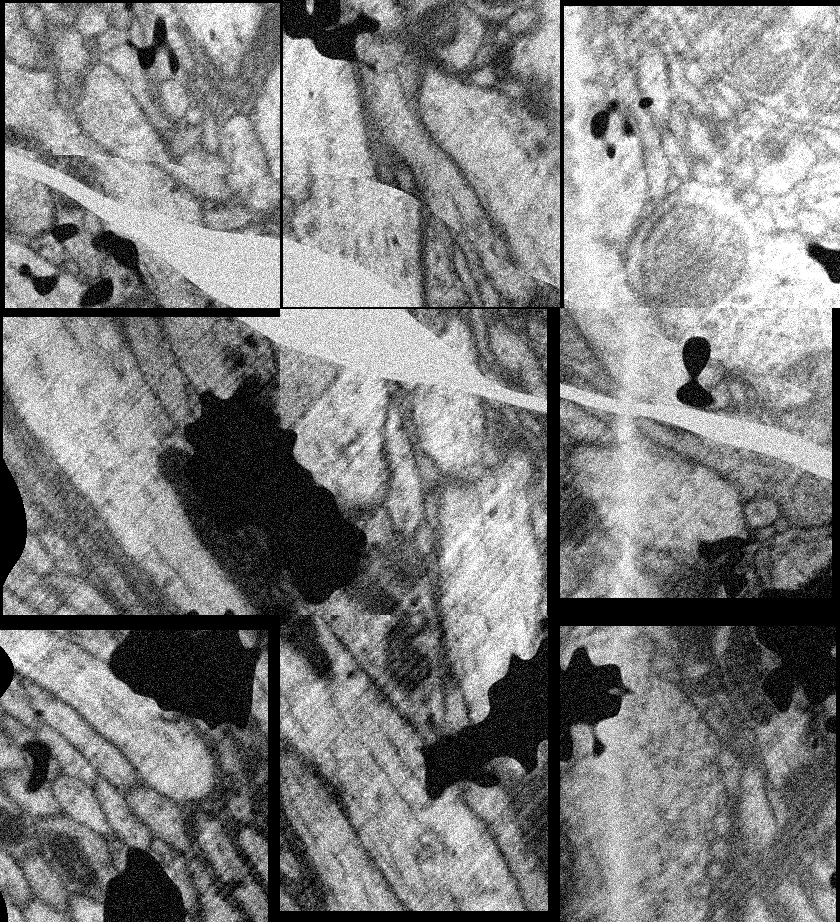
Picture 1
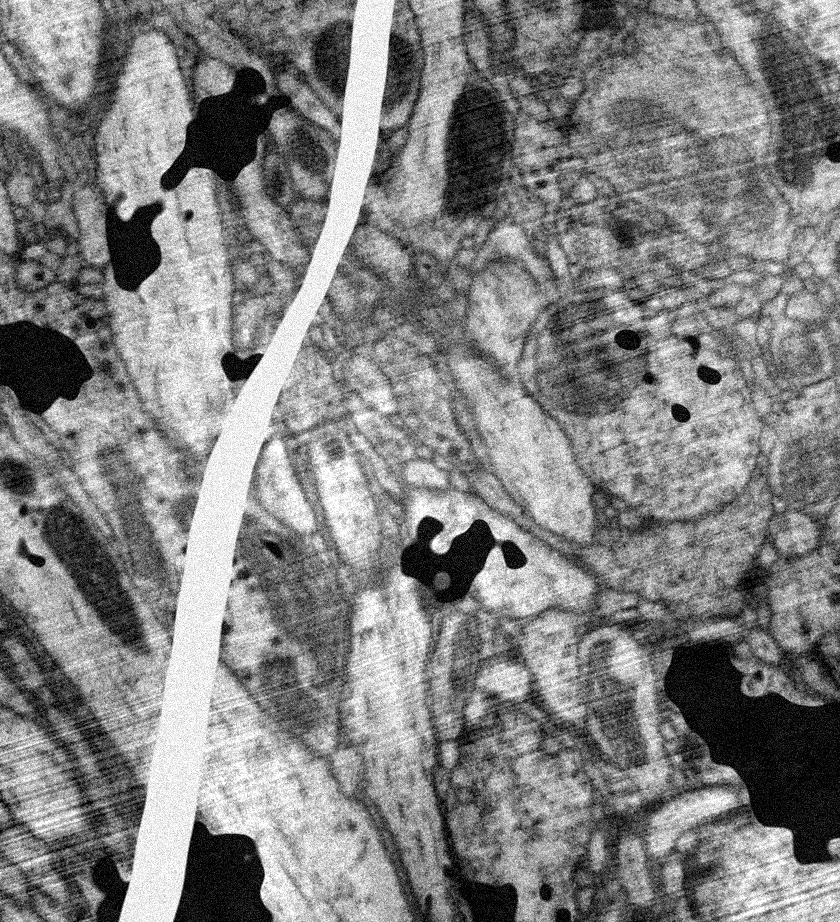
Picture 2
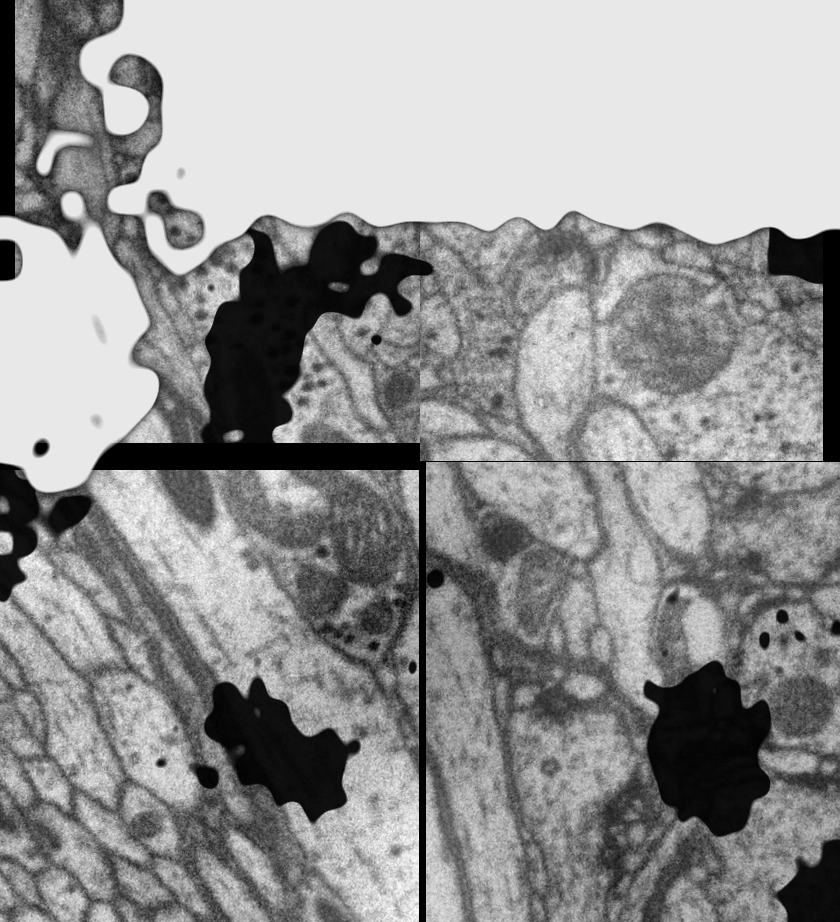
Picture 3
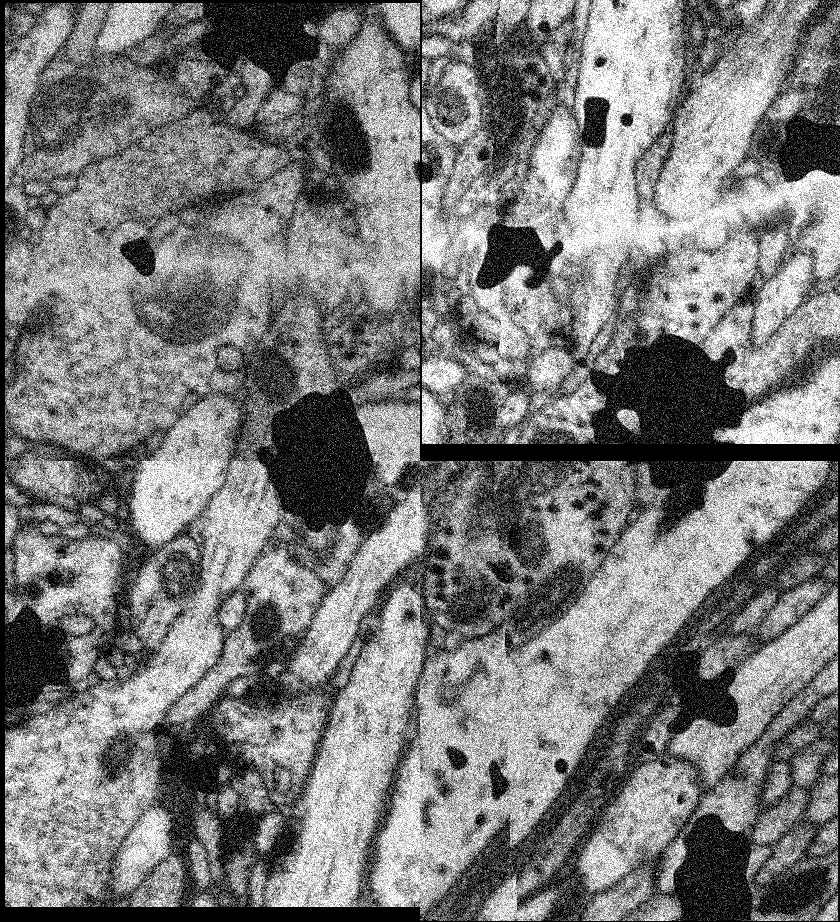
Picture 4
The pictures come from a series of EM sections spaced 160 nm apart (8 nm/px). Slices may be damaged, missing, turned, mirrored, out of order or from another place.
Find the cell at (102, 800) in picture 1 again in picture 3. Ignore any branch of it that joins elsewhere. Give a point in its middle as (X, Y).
(109, 828)

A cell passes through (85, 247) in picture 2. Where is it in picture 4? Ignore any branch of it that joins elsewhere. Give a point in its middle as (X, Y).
(647, 170)

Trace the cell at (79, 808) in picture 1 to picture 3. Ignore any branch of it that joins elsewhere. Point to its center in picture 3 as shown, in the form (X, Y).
(52, 786)

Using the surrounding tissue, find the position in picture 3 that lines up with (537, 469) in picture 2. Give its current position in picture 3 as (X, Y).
(607, 442)

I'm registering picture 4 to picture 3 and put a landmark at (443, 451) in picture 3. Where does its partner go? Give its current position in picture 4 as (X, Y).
(401, 434)

